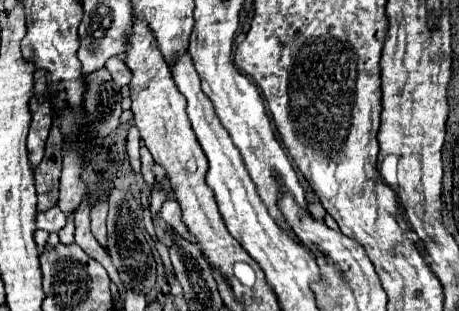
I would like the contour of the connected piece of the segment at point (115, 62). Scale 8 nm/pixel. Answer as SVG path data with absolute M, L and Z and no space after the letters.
M110 58L108 62L106 62L106 70L112 74L112 78L114 78L114 82L116 84L120 84L120 86L124 86L124 84L128 84L130 82L130 70L126 68L126 64L120 60L120 58Z

